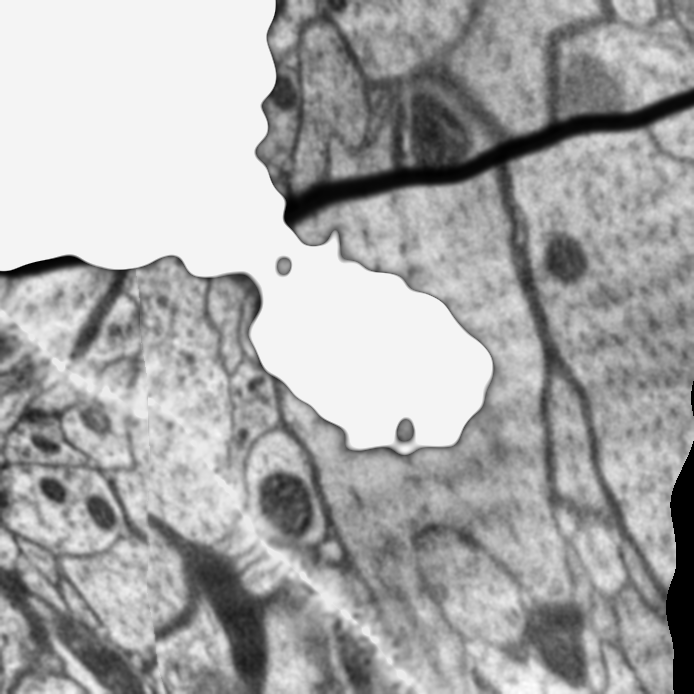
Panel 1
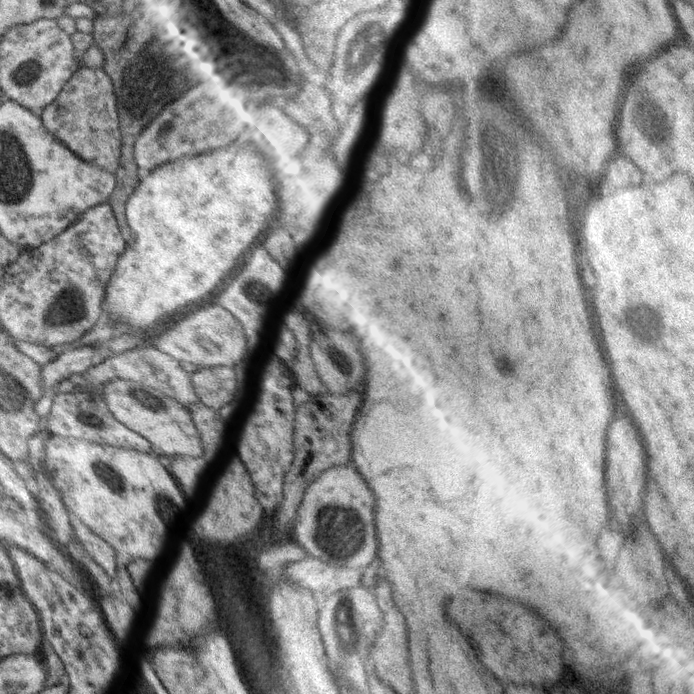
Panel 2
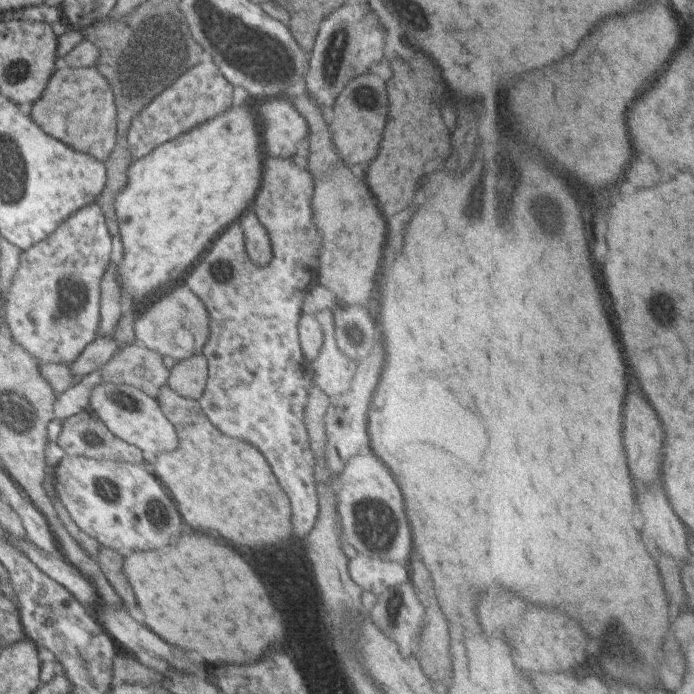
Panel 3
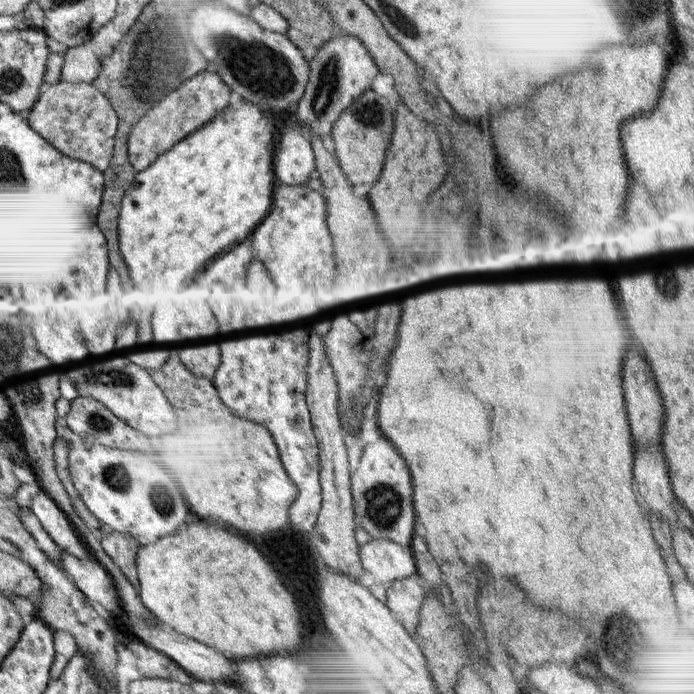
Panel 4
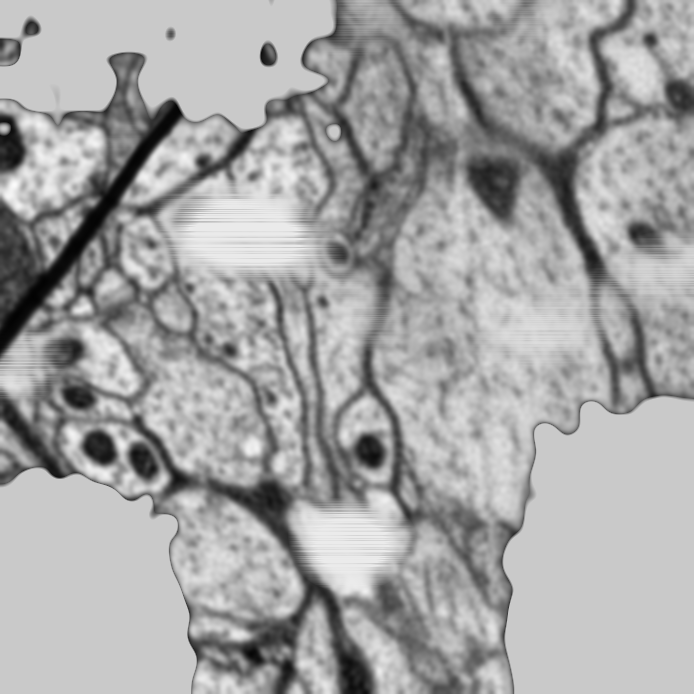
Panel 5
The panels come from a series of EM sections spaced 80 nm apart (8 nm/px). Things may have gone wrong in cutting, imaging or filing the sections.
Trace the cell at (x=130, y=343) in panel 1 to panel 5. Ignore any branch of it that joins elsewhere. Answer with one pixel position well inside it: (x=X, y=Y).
(x=145, y=256)

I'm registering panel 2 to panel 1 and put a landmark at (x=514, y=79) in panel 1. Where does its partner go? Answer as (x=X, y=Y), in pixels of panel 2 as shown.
(x=580, y=79)

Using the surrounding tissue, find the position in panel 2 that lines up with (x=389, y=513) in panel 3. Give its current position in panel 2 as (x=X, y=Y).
(x=360, y=519)

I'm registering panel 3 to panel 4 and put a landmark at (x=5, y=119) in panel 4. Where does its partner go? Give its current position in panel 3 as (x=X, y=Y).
(x=11, y=106)

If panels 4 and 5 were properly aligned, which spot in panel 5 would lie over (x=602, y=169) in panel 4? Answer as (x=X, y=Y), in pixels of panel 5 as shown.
(x=575, y=76)

